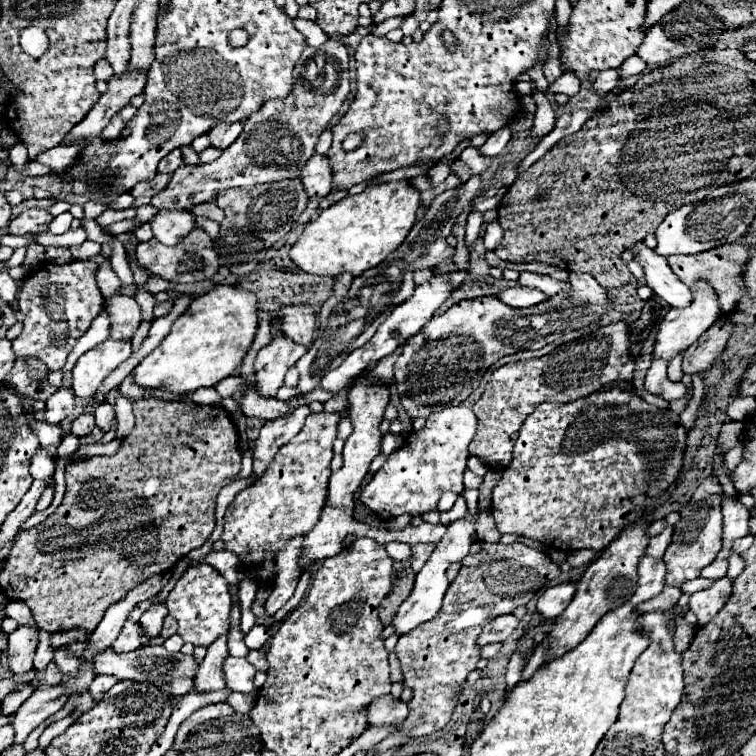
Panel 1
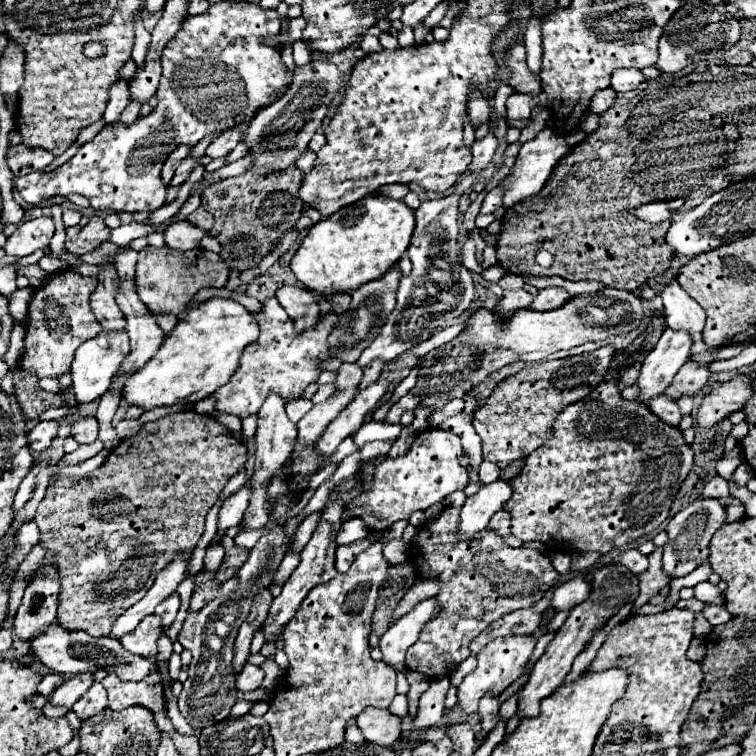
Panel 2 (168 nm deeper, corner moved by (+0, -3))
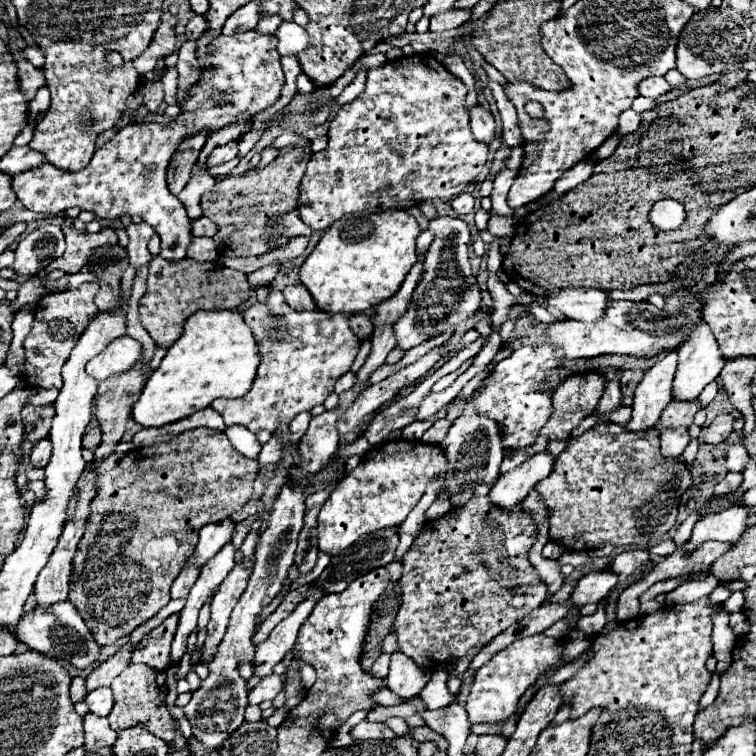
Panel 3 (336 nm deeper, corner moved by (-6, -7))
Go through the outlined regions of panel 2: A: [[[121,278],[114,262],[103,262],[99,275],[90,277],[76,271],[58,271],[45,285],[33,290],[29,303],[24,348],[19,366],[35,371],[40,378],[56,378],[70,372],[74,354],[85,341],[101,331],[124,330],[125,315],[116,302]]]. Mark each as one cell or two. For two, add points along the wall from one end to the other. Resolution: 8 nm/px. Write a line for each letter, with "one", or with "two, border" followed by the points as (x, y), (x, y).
A: two, border (97, 277), (97, 284), (91, 293), (89, 304), (96, 320), (104, 329)

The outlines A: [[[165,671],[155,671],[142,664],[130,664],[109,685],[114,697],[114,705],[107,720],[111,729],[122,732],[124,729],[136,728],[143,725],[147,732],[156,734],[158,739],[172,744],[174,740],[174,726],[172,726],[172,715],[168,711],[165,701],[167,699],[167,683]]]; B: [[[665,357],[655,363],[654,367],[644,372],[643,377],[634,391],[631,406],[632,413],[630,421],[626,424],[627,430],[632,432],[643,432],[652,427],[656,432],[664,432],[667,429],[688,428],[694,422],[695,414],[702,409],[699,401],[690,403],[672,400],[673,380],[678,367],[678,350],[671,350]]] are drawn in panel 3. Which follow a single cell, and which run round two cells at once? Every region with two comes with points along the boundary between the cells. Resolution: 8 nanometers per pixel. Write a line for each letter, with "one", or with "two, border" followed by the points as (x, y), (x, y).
A: one
B: two, border (671, 399), (660, 413), (658, 421), (653, 427)

